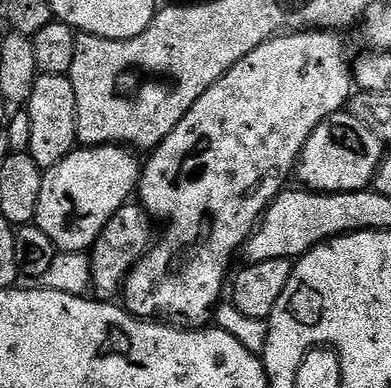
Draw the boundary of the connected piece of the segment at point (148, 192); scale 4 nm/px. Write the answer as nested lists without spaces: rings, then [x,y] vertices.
[[[307,31],[304,33],[287,33],[281,37],[273,37],[271,41],[266,41],[260,47],[256,47],[256,51],[252,51],[244,59],[240,59],[240,63],[233,65],[225,75],[220,78],[212,87],[208,87],[208,91],[204,91],[204,95],[200,95],[200,99],[196,99],[196,103],[188,111],[188,115],[184,115],[184,119],[180,119],[180,123],[172,131],[172,135],[168,135],[157,147],[149,154],[150,157],[140,169],[138,179],[138,188],[136,190],[137,200],[143,209],[150,214],[155,222],[163,221],[166,224],[166,230],[161,230],[160,240],[151,248],[150,252],[138,262],[130,271],[128,284],[125,286],[124,293],[130,296],[129,308],[134,311],[142,311],[138,309],[150,309],[154,305],[154,284],[157,281],[166,281],[170,277],[170,264],[174,261],[174,256],[178,253],[178,244],[181,241],[192,241],[202,231],[202,246],[198,249],[198,254],[190,261],[190,266],[182,273],[182,281],[186,285],[190,285],[186,289],[186,301],[190,306],[186,309],[187,322],[198,323],[202,316],[205,315],[206,309],[213,310],[219,304],[218,296],[222,293],[222,284],[227,284],[228,274],[231,272],[230,260],[234,257],[234,252],[241,250],[245,246],[246,240],[249,239],[254,230],[257,229],[259,221],[262,220],[262,214],[265,213],[268,206],[279,193],[287,188],[286,180],[292,177],[295,172],[298,156],[302,154],[304,143],[308,143],[308,139],[312,135],[312,131],[316,131],[316,127],[320,127],[320,123],[324,123],[324,119],[328,119],[334,113],[341,113],[347,108],[348,102],[352,96],[352,65],[348,60],[346,62],[346,45],[341,41],[339,34],[334,31]]]

